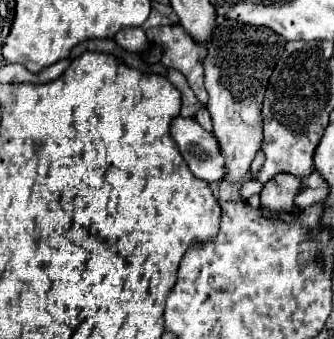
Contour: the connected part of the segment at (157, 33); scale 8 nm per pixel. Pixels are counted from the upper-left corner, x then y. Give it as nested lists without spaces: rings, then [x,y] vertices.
[[[177,24],[149,28],[147,38],[151,44],[163,48],[161,64],[185,74],[197,100],[205,106],[207,90],[203,88],[203,62],[207,58],[207,48],[193,42],[191,36],[187,36],[187,32]]]

